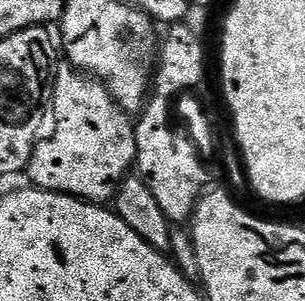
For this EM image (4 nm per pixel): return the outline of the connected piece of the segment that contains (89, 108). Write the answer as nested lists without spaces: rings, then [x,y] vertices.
[[[62,63],[53,77],[53,99],[51,101],[51,120],[53,133],[38,140],[37,148],[27,169],[28,183],[45,192],[61,192],[65,196],[76,196],[79,200],[90,202],[109,202],[117,195],[122,181],[130,175],[137,158],[135,146],[135,124],[130,113],[125,112],[111,98],[111,94],[98,80],[82,74],[72,64]]]

